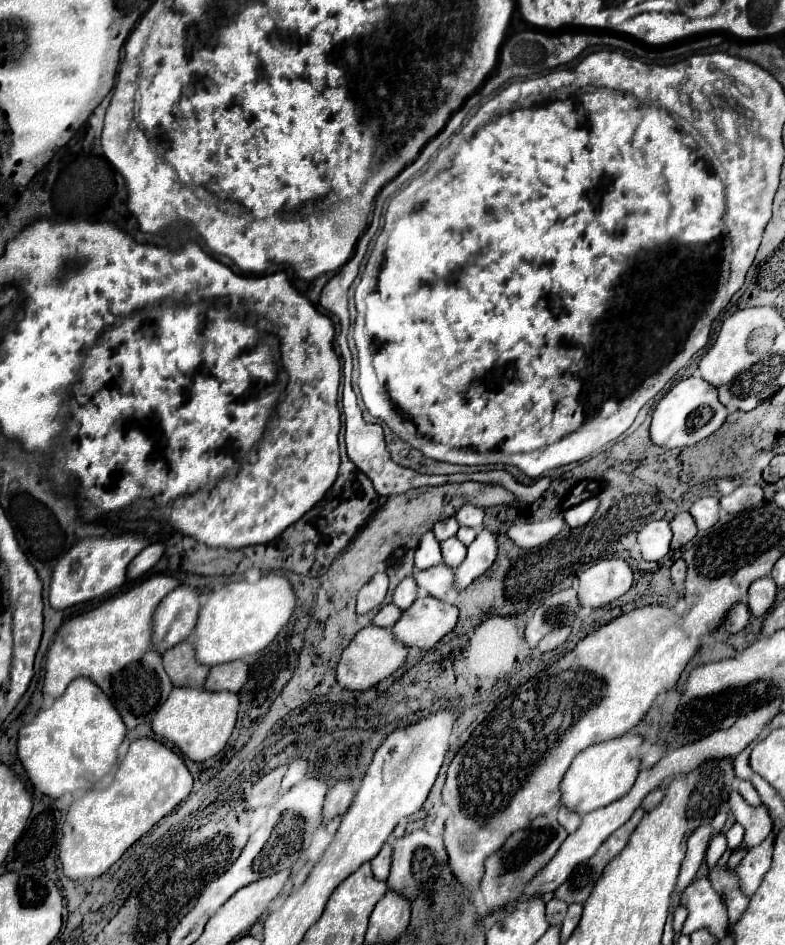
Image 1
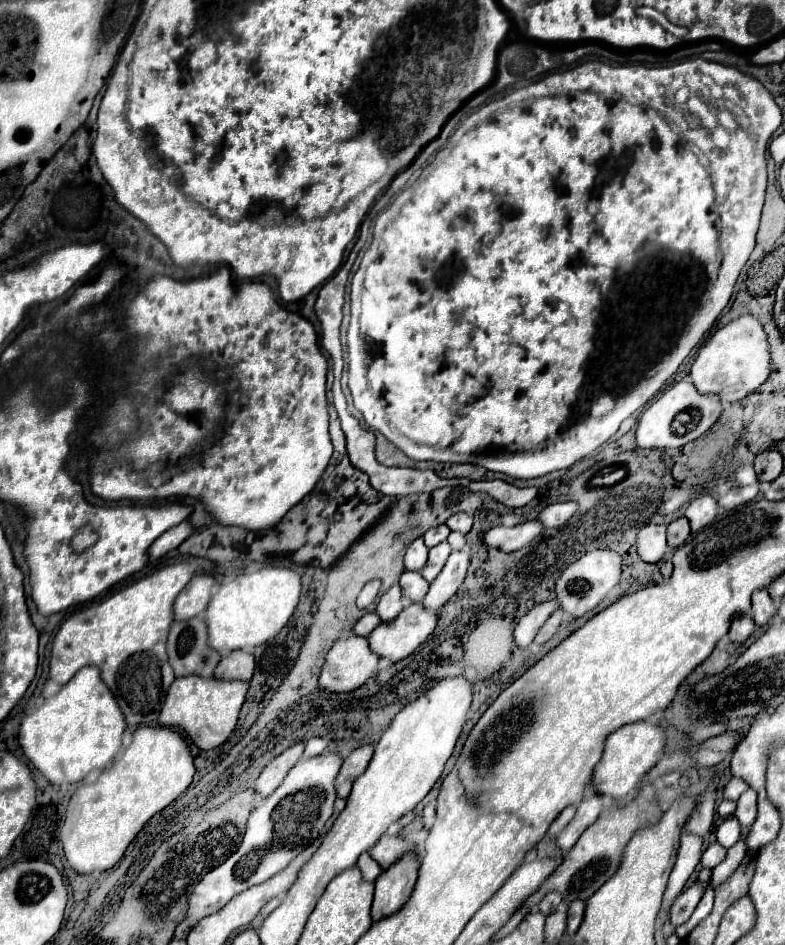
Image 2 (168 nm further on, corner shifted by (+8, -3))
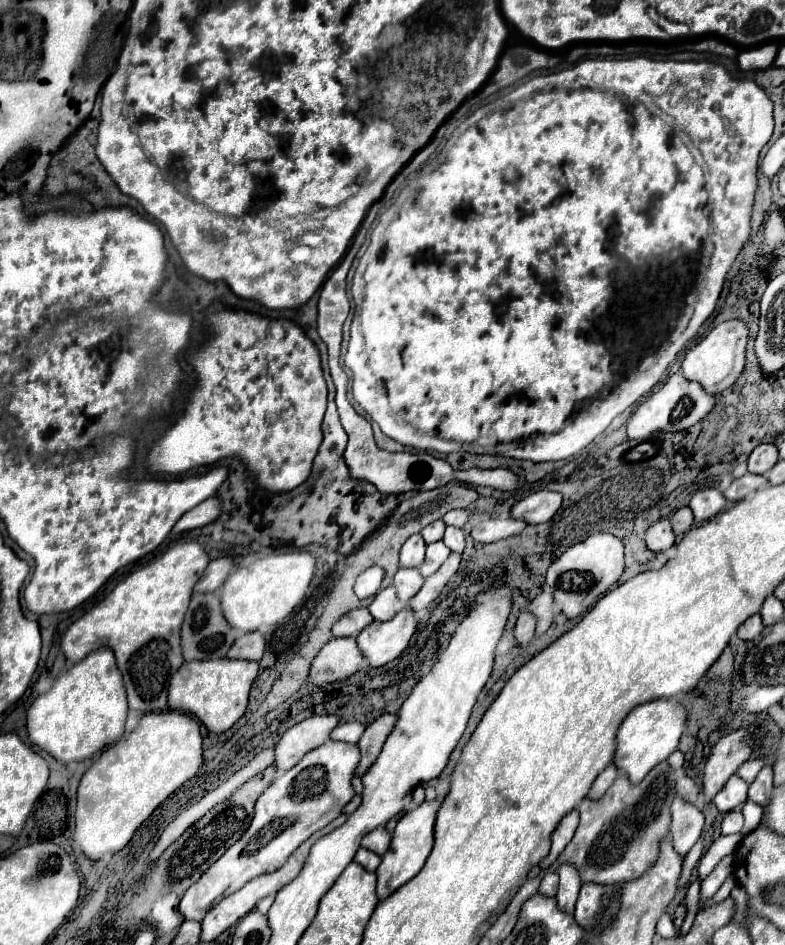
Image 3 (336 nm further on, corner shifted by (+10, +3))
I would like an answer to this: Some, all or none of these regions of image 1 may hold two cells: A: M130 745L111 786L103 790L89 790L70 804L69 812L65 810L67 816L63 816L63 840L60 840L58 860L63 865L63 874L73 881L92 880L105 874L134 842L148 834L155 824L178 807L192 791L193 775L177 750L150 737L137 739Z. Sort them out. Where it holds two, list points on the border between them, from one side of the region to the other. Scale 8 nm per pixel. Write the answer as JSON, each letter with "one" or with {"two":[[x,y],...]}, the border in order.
{"A":"one"}

